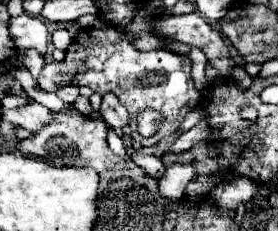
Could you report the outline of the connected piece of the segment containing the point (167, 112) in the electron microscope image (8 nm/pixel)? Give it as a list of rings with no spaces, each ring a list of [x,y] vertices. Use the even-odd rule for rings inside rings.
[[[86,28],[76,32],[72,38],[72,44],[66,48],[64,60],[54,60],[48,58],[46,66],[42,68],[38,76],[38,84],[46,92],[56,92],[58,88],[64,86],[88,86],[96,94],[104,96],[108,92],[116,94],[124,106],[130,110],[130,136],[138,140],[142,146],[154,146],[158,140],[172,136],[186,114],[196,108],[200,102],[198,90],[192,82],[190,76],[190,58],[170,52],[170,50],[152,50],[152,52],[140,52],[136,50],[130,40],[116,28],[108,30],[96,30],[96,28]],[[152,108],[164,114],[164,124],[160,132],[152,138],[142,138],[136,130],[136,116],[138,112]]]

